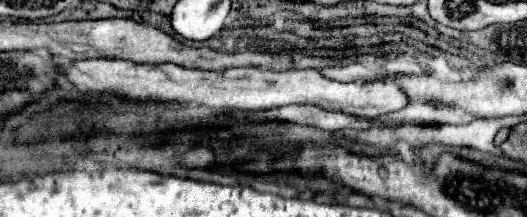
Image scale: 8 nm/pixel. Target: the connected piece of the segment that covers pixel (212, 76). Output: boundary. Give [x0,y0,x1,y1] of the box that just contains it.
[59,59,407,117]

